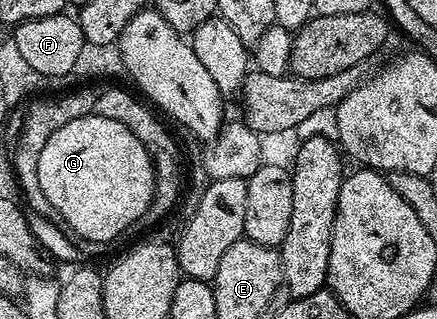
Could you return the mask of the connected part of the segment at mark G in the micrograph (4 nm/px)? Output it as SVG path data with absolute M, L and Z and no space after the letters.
M81 116L60 126L40 150L37 172L44 198L60 210L78 237L94 244L106 244L125 233L154 197L154 163L148 150L124 122L103 116Z

